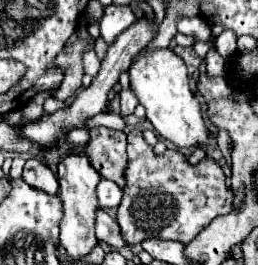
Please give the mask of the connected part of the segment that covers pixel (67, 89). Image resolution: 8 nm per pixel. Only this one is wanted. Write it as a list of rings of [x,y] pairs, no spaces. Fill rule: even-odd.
[[[76,41],[70,49],[64,49],[58,57],[56,57],[56,65],[64,71],[64,79],[60,83],[60,87],[56,89],[56,93],[52,95],[58,101],[66,101],[70,99],[82,85],[82,61],[80,61],[80,53],[82,53],[82,41]]]

